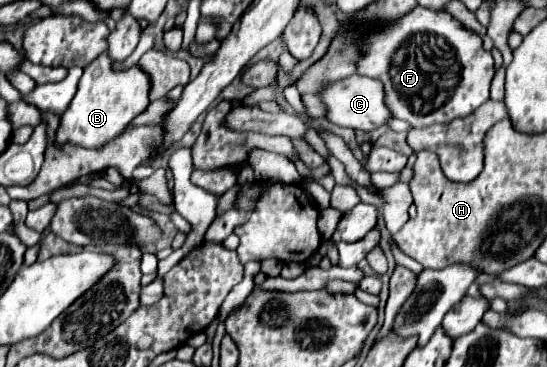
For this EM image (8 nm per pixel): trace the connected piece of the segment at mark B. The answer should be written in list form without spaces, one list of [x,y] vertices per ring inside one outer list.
[[[108,51],[100,53],[90,65],[84,67],[78,91],[70,107],[62,115],[62,125],[60,133],[56,135],[56,141],[72,141],[84,147],[104,145],[104,141],[110,141],[112,137],[120,135],[128,127],[128,121],[132,121],[132,117],[138,117],[144,111],[144,107],[148,107],[148,93],[150,77],[146,71],[142,71],[140,65],[114,71]]]

